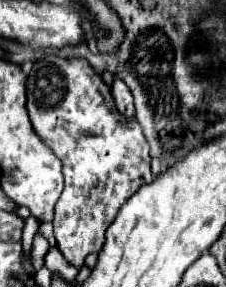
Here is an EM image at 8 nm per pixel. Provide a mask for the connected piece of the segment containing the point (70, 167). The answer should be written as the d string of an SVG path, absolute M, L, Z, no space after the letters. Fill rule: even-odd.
M45 55L33 63L27 77L27 111L37 135L47 143L63 163L65 189L55 205L55 239L57 247L67 261L75 267L83 267L89 253L99 253L105 243L105 231L113 223L121 205L139 191L139 187L153 181L149 143L135 117L125 117L117 111L109 87L101 75L89 65L87 59L61 59L57 55Z

